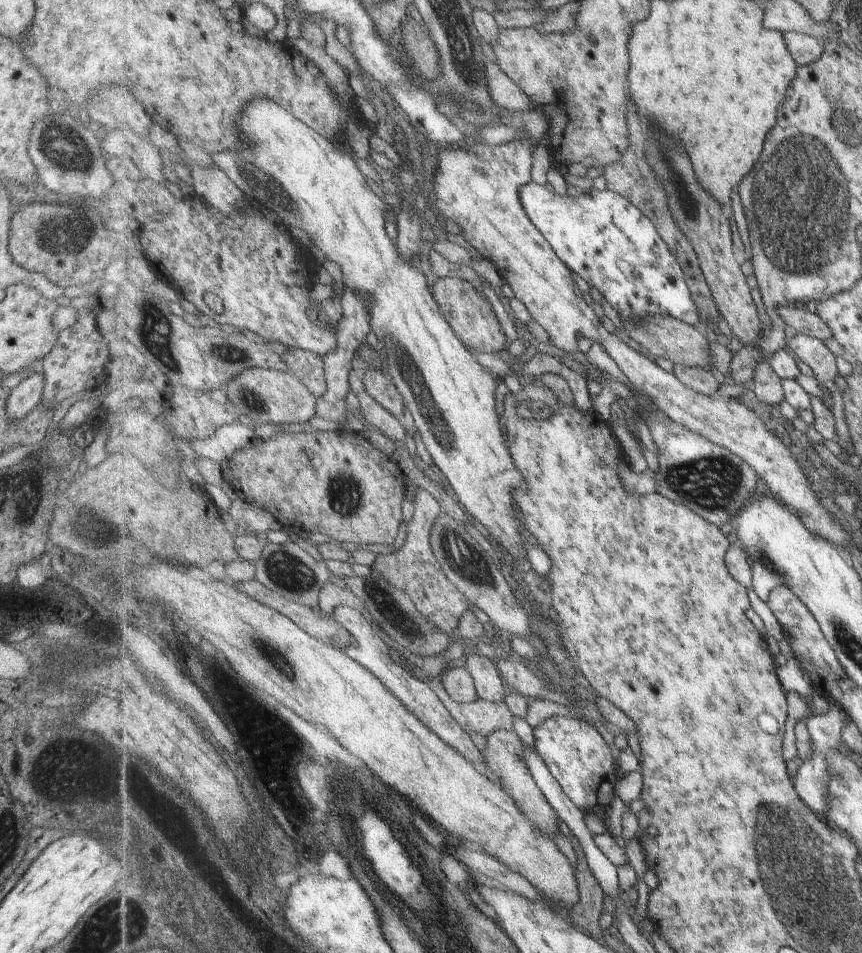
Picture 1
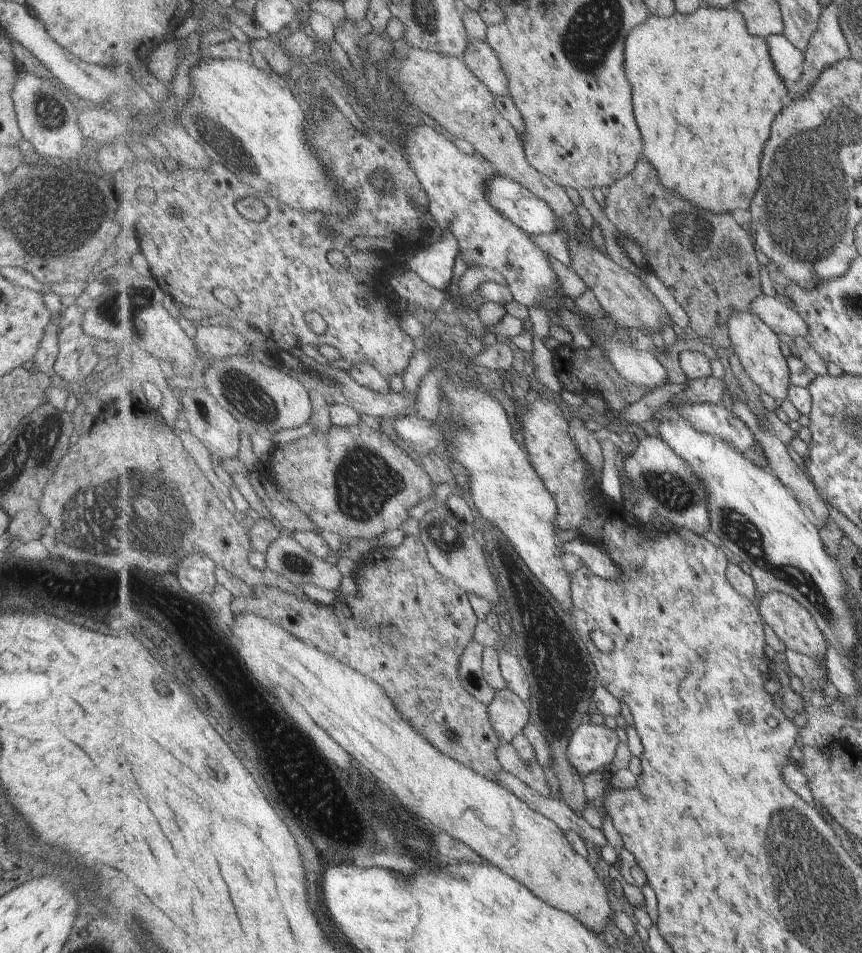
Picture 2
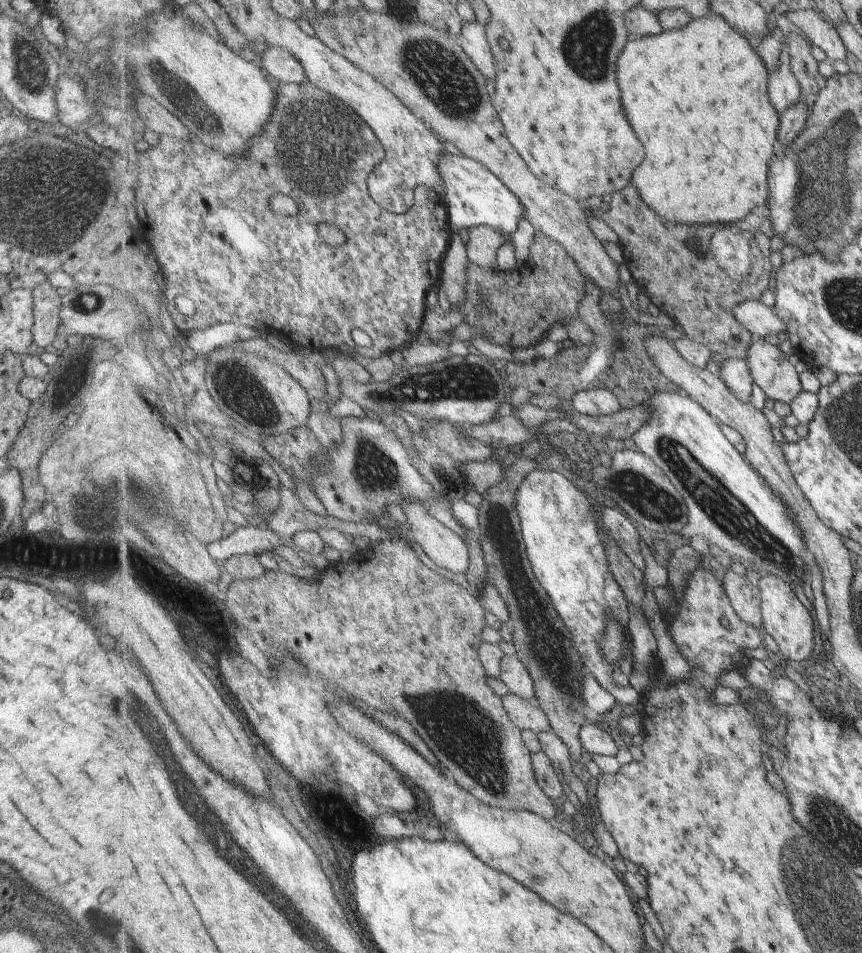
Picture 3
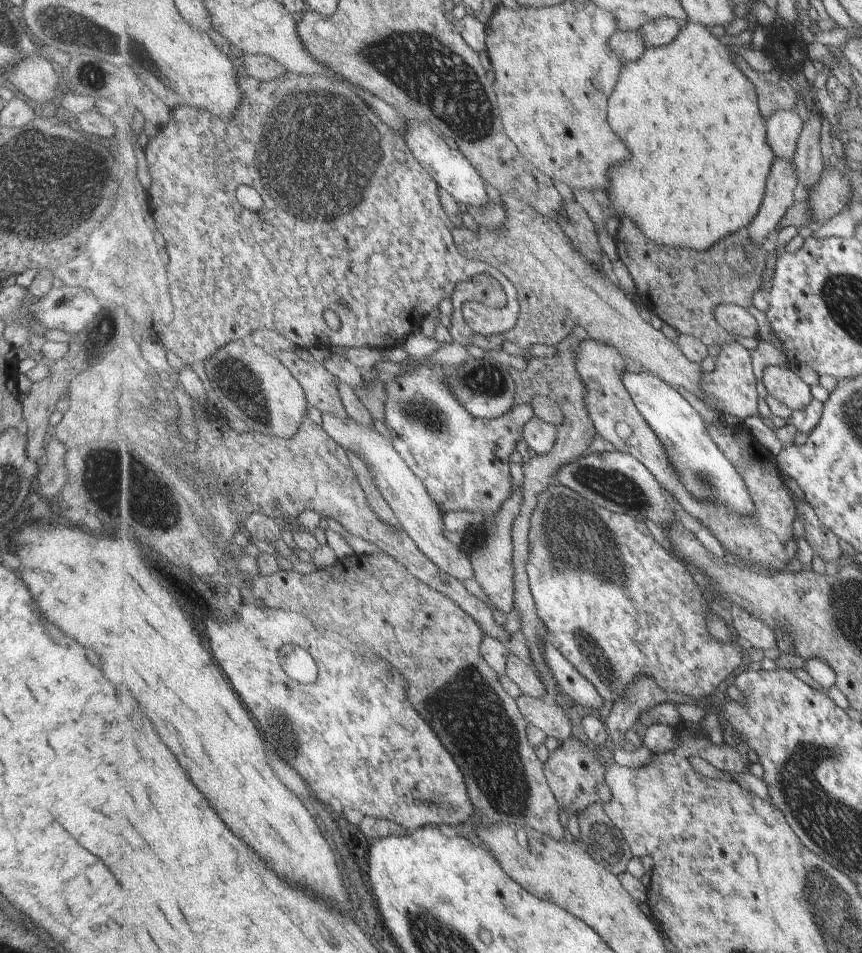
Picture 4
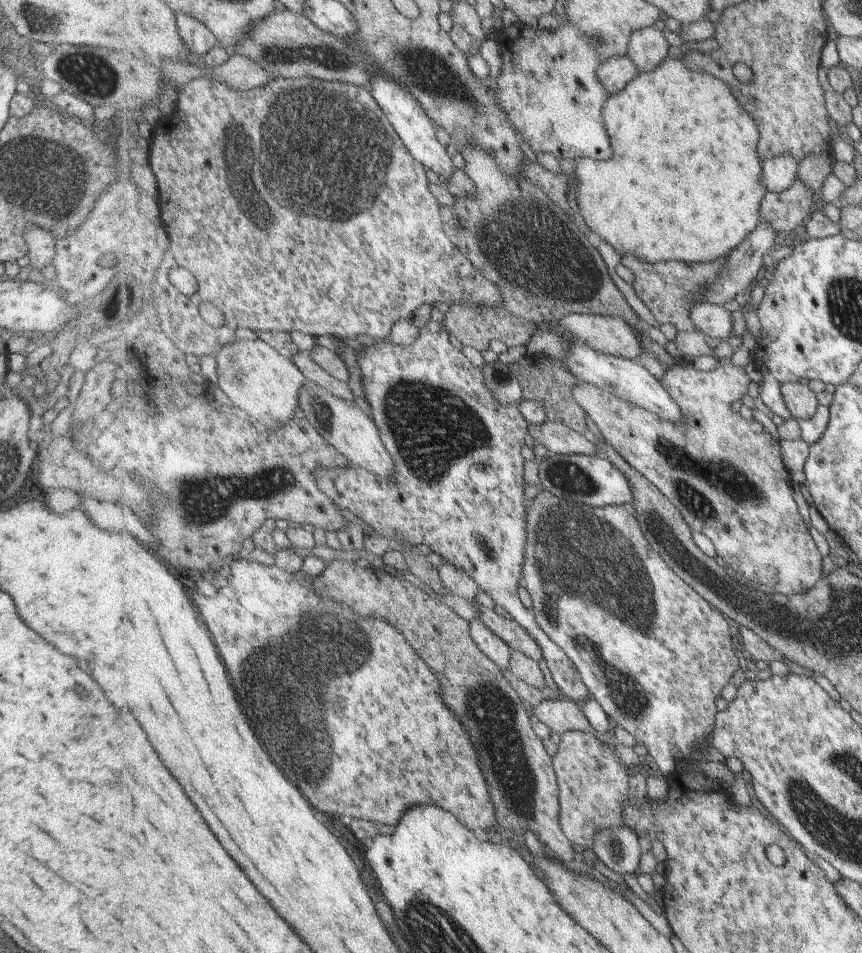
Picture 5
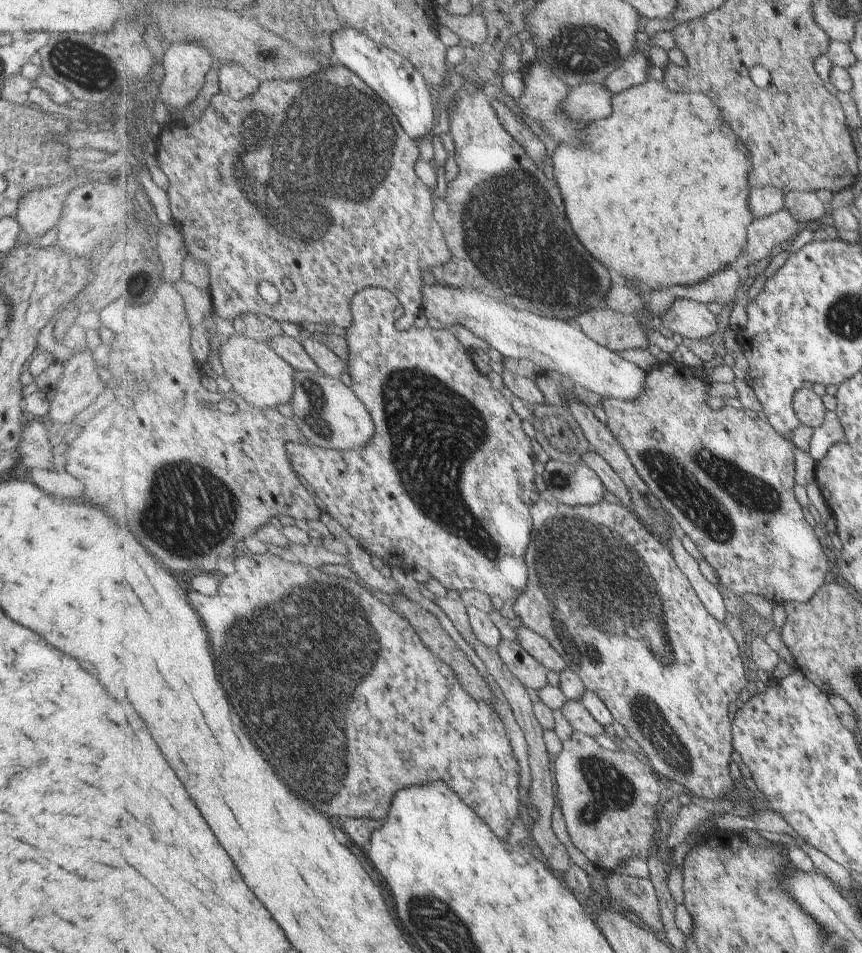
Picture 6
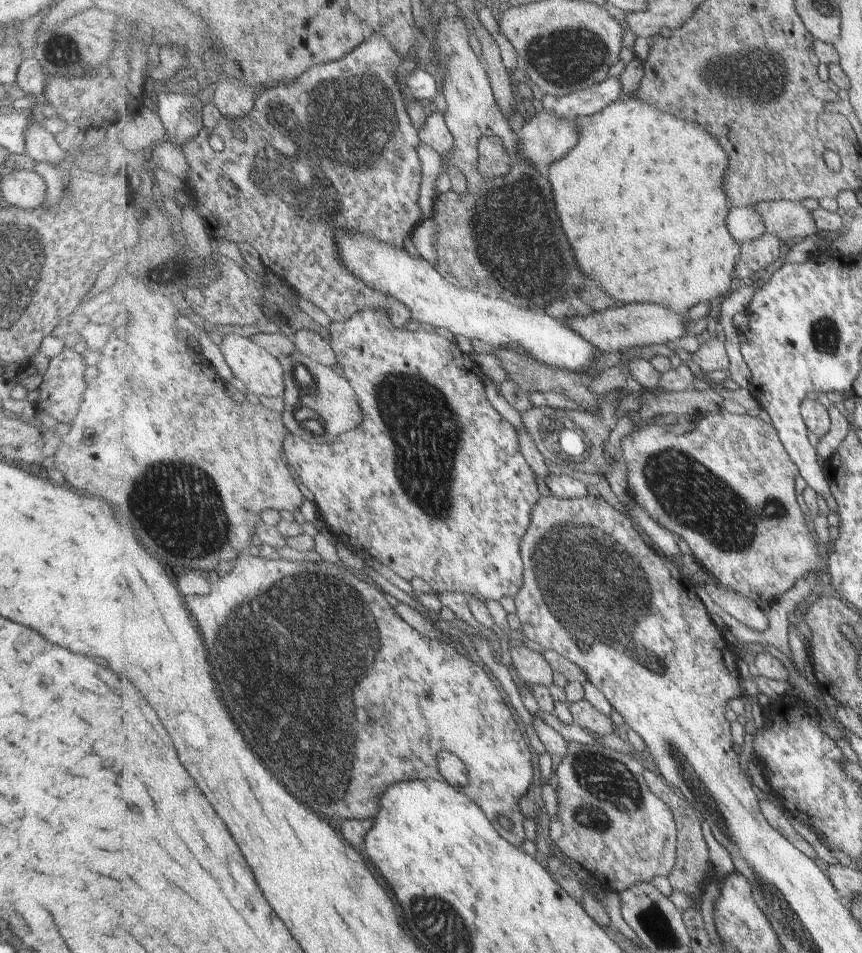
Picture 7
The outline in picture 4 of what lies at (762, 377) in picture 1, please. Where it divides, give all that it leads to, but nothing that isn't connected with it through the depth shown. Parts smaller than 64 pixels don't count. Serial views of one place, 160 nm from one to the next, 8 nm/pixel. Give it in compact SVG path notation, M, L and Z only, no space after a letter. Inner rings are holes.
M783 365L769 367L764 372L763 384L768 394L779 399L790 411L803 410L811 402L810 388Z

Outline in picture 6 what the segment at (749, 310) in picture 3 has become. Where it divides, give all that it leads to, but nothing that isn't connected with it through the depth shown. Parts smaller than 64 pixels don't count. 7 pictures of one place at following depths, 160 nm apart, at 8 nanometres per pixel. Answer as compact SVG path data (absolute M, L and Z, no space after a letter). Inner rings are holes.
M677 299L662 318L663 326L684 339L701 339L717 332L717 318L703 301Z

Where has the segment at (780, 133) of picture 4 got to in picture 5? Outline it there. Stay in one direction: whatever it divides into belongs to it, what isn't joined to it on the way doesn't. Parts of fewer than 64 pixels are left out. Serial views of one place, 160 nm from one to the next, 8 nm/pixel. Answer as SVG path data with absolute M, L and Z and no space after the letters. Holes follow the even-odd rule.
M789 155L765 161L762 183L768 192L782 193L796 180L798 164Z

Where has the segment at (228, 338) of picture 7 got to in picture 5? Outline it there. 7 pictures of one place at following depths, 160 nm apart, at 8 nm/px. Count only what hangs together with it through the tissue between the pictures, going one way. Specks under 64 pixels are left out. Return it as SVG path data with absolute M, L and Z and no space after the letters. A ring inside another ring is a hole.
M234 339L217 350L217 362L219 375L217 384L239 409L251 414L257 421L271 425L272 428L282 428L295 419L293 414L301 404L301 390L307 383L307 378L291 358L279 354L265 340Z

